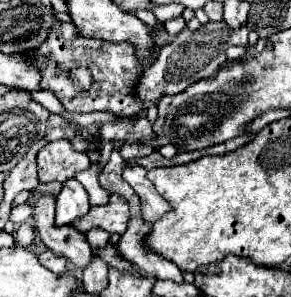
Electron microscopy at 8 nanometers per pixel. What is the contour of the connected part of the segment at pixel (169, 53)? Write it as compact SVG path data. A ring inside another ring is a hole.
M209 21L201 25L197 31L183 29L171 43L159 49L155 63L145 69L137 81L135 95L143 101L159 101L163 95L177 95L185 91L191 83L199 79L207 79L215 73L216 69L227 62L225 56L227 45L247 45L247 27L241 25L237 31L228 31L224 21Z

